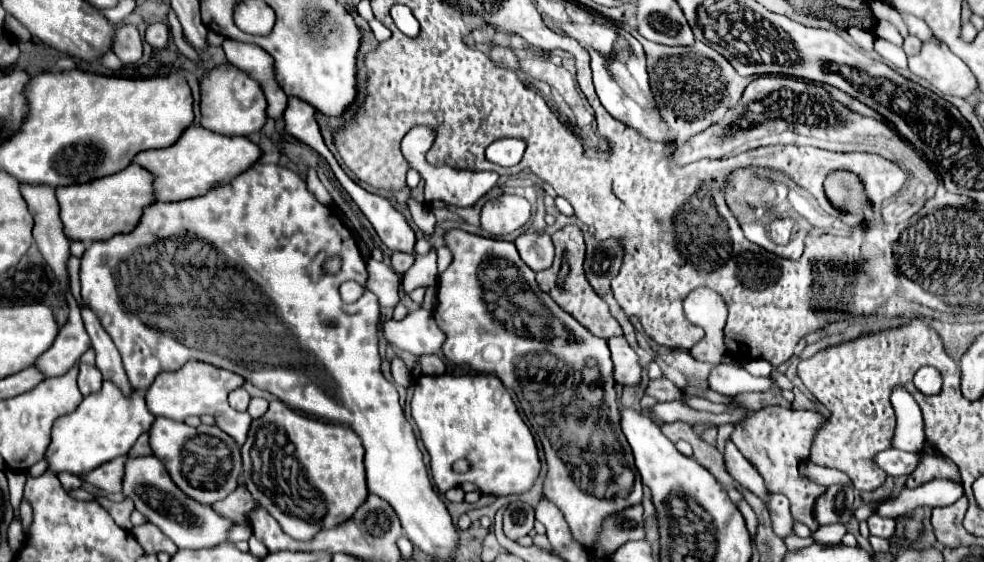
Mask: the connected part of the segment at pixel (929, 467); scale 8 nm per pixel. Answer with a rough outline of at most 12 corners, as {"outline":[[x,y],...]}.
{"outline":[[925,454],[905,486],[917,488],[933,478],[961,480],[943,456]]}

